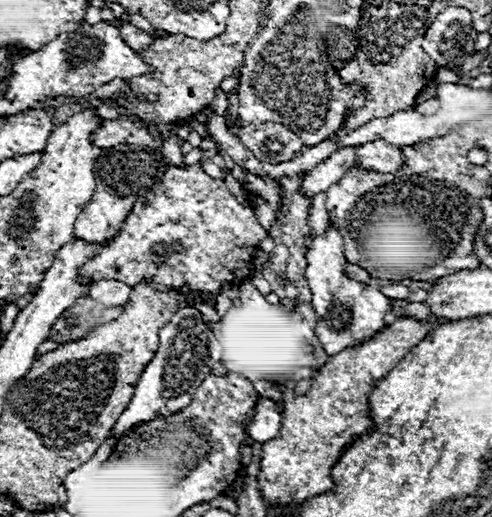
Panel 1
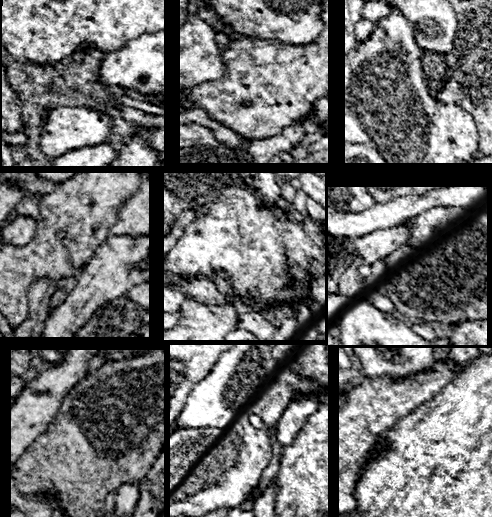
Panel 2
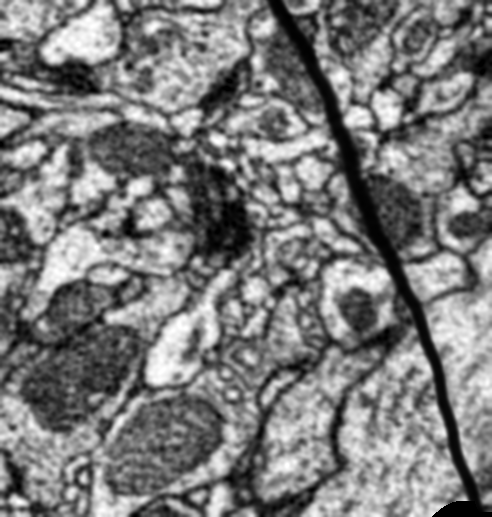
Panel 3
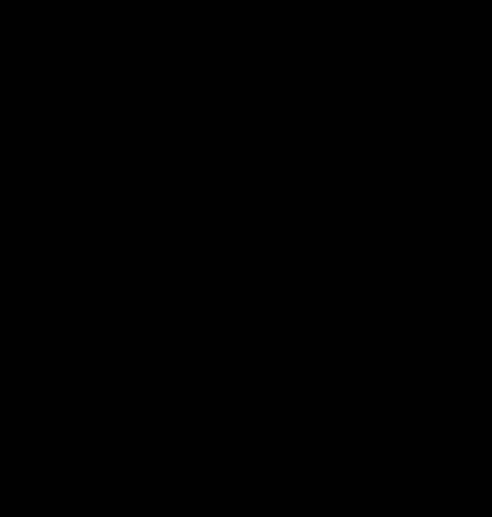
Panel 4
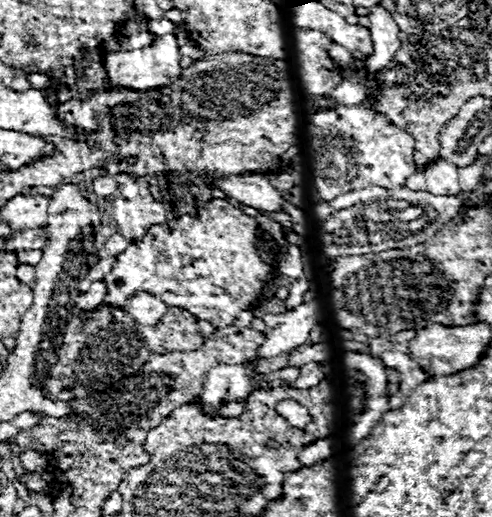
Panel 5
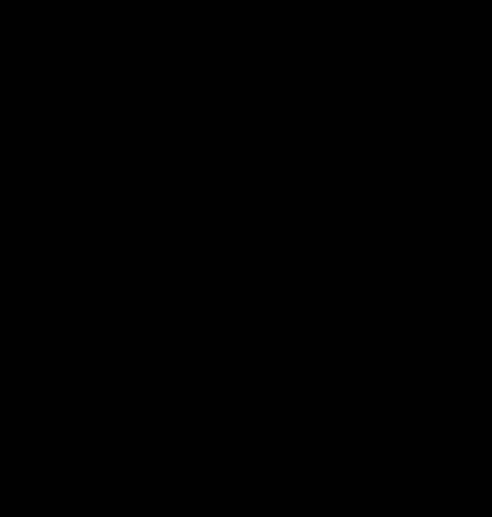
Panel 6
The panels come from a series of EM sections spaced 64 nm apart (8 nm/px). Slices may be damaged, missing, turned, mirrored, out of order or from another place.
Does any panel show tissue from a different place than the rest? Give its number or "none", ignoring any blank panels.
none

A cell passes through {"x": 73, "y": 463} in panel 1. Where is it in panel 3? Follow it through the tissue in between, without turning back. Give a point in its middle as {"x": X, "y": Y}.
{"x": 57, "y": 405}

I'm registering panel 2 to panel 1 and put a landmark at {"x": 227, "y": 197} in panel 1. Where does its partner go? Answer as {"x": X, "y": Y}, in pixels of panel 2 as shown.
{"x": 292, "y": 221}

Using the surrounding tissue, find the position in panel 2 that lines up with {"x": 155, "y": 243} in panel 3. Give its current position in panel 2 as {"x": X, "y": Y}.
{"x": 208, "y": 274}

